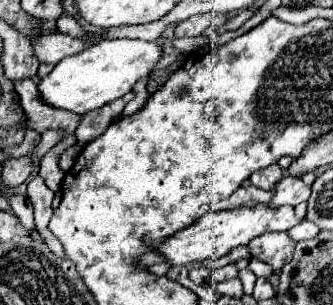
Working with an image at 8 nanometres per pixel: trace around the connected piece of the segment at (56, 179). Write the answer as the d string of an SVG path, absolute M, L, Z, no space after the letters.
M75 134L68 135L52 148L40 162L39 175L44 179L45 184L53 192L61 190L62 180L65 173L61 171L58 165L58 159L61 153L69 146L75 144L77 139Z

